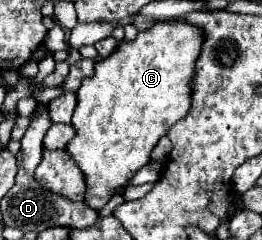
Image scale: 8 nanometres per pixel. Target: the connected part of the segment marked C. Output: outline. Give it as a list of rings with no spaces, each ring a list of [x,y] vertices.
[[[184,19],[158,21],[158,23],[154,23],[152,27],[148,27],[148,29],[144,29],[144,31],[138,31],[138,35],[136,35],[134,41],[128,41],[128,43],[122,41],[122,43],[116,47],[116,51],[114,51],[112,55],[100,59],[100,61],[94,65],[94,75],[88,77],[88,79],[84,79],[84,83],[80,85],[80,89],[78,89],[78,93],[76,93],[76,95],[78,95],[78,105],[76,105],[76,111],[74,111],[74,117],[72,117],[72,127],[76,129],[76,137],[68,143],[68,151],[76,157],[76,163],[78,163],[78,167],[82,169],[82,173],[84,173],[84,177],[86,177],[86,181],[88,181],[88,191],[86,191],[84,203],[88,203],[92,209],[100,211],[100,209],[110,201],[112,191],[114,191],[116,187],[124,187],[124,185],[128,183],[128,179],[130,179],[138,169],[142,169],[142,167],[150,161],[150,151],[154,149],[154,145],[158,143],[158,139],[164,137],[164,135],[168,133],[168,129],[170,129],[178,119],[182,119],[182,117],[188,113],[190,103],[192,103],[192,89],[190,89],[190,87],[192,87],[192,79],[194,79],[194,73],[196,73],[196,63],[194,63],[194,61],[200,57],[200,47],[202,47],[202,43],[204,43],[204,31],[200,31],[196,25],[184,23]]]

